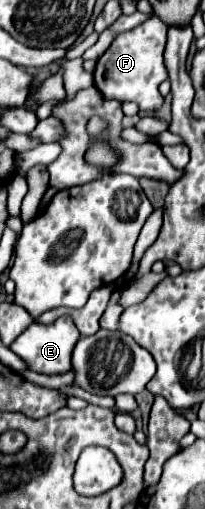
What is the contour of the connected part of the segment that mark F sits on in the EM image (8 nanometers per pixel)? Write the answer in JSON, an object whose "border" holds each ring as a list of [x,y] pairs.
{"border":[[[155,16],[147,18],[137,28],[115,36],[109,50],[97,62],[95,74],[95,88],[103,94],[105,100],[117,102],[135,102],[143,112],[157,112],[163,104],[163,96],[159,94],[157,86],[167,80],[165,64],[163,64],[163,50],[167,42],[167,30],[161,26],[161,20]]]}

